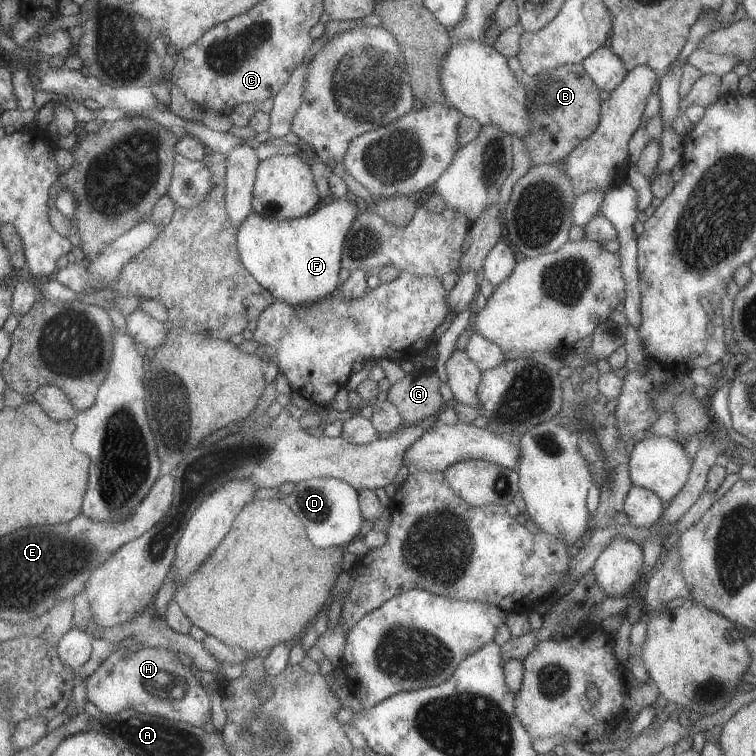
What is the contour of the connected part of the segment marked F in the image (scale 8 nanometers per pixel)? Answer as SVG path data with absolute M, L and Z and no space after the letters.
M346 197L336 198L333 202L296 219L274 219L252 210L236 228L239 260L256 282L272 294L275 301L300 305L322 299L329 293L333 294L339 287L340 281L337 273L342 267L340 265L342 246L357 215L355 202L347 200Z

